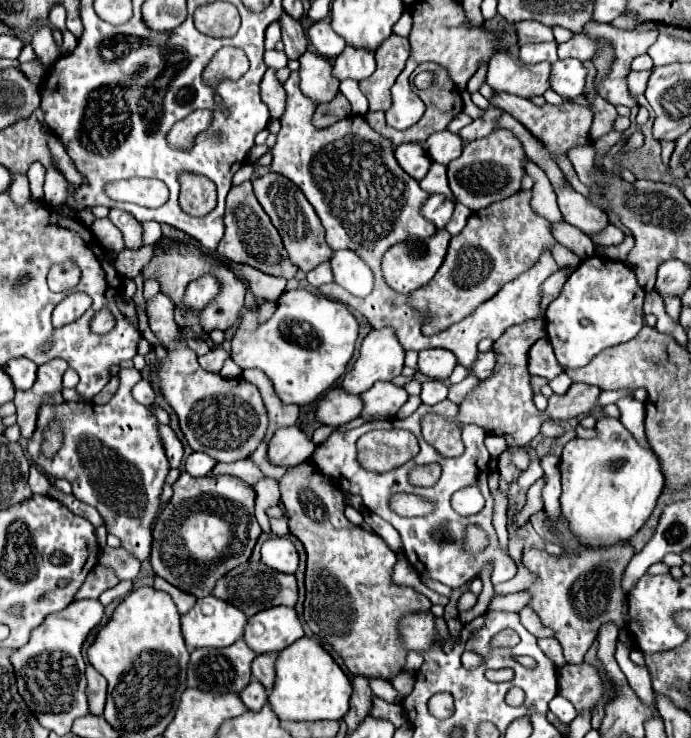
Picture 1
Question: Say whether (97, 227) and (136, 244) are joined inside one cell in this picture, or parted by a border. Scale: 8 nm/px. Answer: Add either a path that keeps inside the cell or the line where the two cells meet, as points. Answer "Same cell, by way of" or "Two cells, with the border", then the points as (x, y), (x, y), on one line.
Two cells, with the border (108, 217), (120, 229), (120, 232), (122, 232), (122, 236), (124, 236), (124, 246), (126, 246), (126, 248)

